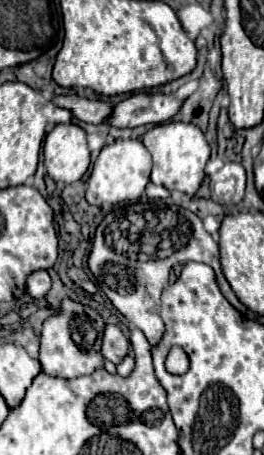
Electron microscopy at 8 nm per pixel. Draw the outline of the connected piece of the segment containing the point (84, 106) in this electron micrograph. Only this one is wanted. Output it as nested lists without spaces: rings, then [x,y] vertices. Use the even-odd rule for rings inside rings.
[[[53,95],[51,101],[63,109],[69,109],[73,113],[73,117],[85,121],[85,123],[101,123],[109,111],[111,105],[103,103],[103,101],[89,101],[89,99],[81,99],[77,95]]]

